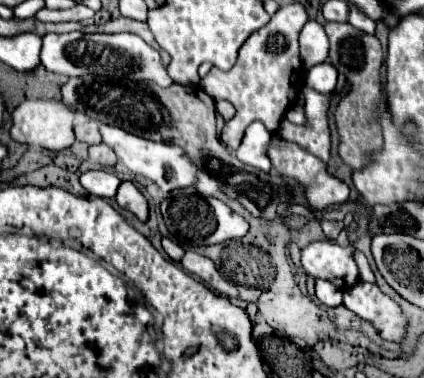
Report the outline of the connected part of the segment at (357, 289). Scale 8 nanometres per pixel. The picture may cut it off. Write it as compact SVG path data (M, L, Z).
M358 280L344 292L344 306L356 312L360 318L370 320L384 340L402 340L406 320L396 302L380 292L376 284Z

